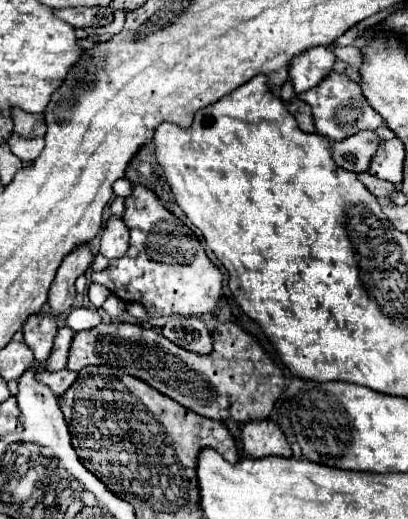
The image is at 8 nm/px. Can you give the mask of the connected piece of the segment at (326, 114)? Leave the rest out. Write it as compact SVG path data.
M335 72L333 76L329 76L329 80L323 80L317 88L301 94L299 98L303 98L313 108L313 120L317 132L331 136L331 140L335 142L345 140L347 136L353 136L361 130L377 130L383 124L381 116L377 116L377 112L365 100L361 86L349 80L345 74Z

